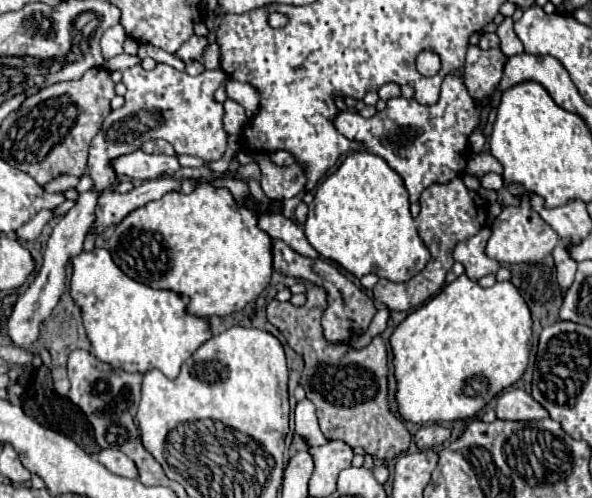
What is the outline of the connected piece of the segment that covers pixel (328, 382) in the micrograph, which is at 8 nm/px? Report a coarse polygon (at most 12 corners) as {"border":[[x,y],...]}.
{"border":[[325,291],[267,319],[305,361],[321,433],[381,461],[411,435],[389,409],[387,347],[329,345]]}

